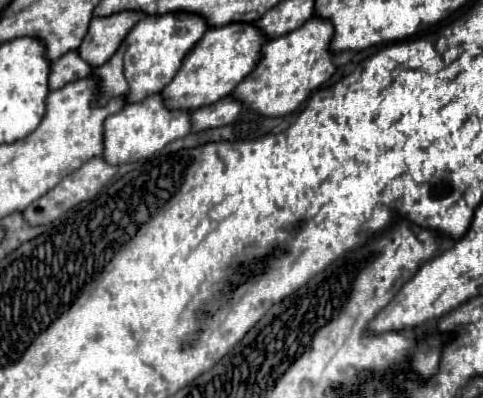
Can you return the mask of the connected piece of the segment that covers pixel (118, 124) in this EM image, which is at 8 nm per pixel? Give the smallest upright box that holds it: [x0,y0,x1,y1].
[103,94,191,164]

